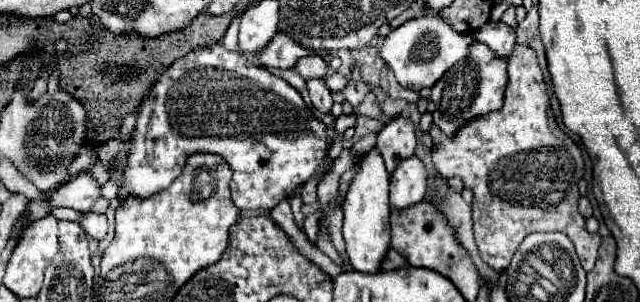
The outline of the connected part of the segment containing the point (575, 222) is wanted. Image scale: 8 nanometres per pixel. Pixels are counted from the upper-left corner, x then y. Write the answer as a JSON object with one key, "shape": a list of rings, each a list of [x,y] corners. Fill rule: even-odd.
{"shape":[[[518,44],[514,52],[510,54],[508,62],[508,86],[504,94],[504,106],[498,112],[492,112],[488,116],[476,116],[470,122],[466,122],[454,136],[446,136],[432,124],[428,130],[432,136],[432,164],[434,168],[444,176],[458,176],[466,188],[474,192],[474,204],[472,204],[472,220],[474,220],[474,236],[476,246],[480,250],[482,260],[494,268],[496,272],[506,270],[516,248],[522,244],[522,240],[534,232],[562,232],[566,234],[572,244],[576,246],[578,258],[582,266],[590,272],[594,268],[598,248],[600,248],[600,234],[592,234],[586,230],[586,218],[578,212],[578,182],[584,176],[584,158],[578,148],[578,144],[564,134],[554,118],[550,96],[546,92],[544,76],[538,64],[536,50],[532,46]]]}

